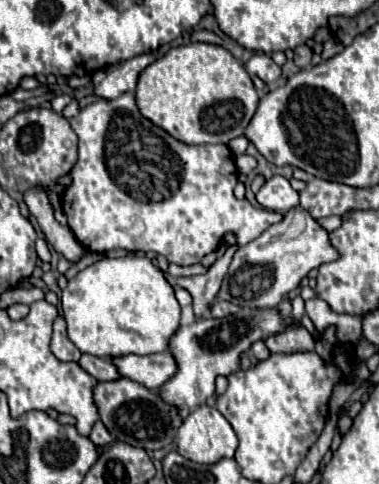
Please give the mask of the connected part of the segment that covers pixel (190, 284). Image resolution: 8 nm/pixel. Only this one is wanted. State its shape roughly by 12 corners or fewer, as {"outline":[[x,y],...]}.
{"outline":[[237,246],[203,276],[174,277],[163,273],[173,287],[193,296],[195,316],[211,312],[223,276]]}

